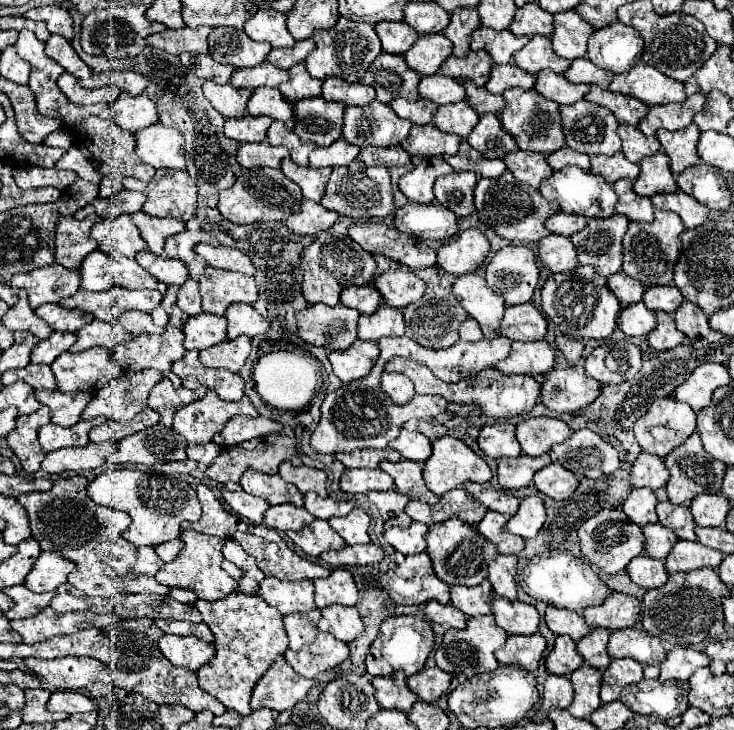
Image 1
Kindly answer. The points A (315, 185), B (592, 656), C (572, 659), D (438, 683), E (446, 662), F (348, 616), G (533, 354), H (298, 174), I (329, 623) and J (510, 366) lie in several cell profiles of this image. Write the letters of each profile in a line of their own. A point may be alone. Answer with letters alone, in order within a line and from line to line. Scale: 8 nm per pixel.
A H
B
C
D
E
F I
G J

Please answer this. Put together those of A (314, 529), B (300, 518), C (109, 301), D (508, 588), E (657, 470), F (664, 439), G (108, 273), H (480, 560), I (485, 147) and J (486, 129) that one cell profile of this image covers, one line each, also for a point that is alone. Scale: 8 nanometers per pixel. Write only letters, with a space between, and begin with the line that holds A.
A
B
C
D
E
F
G
H
I J

